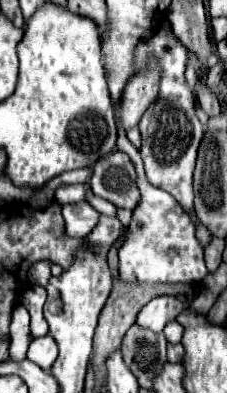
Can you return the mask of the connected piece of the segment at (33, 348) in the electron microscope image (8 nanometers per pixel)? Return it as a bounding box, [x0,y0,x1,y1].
[27,334,57,372]

